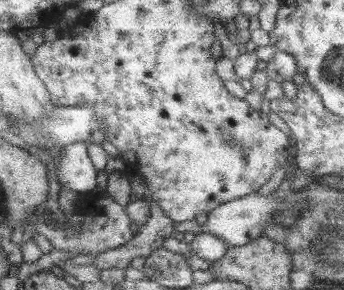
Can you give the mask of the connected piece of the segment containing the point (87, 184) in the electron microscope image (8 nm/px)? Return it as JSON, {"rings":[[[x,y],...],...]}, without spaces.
{"rings":[[[78,142],[67,145],[60,156],[60,169],[57,179],[61,186],[70,188],[79,194],[88,194],[98,187],[98,173],[90,153],[89,142]]]}

